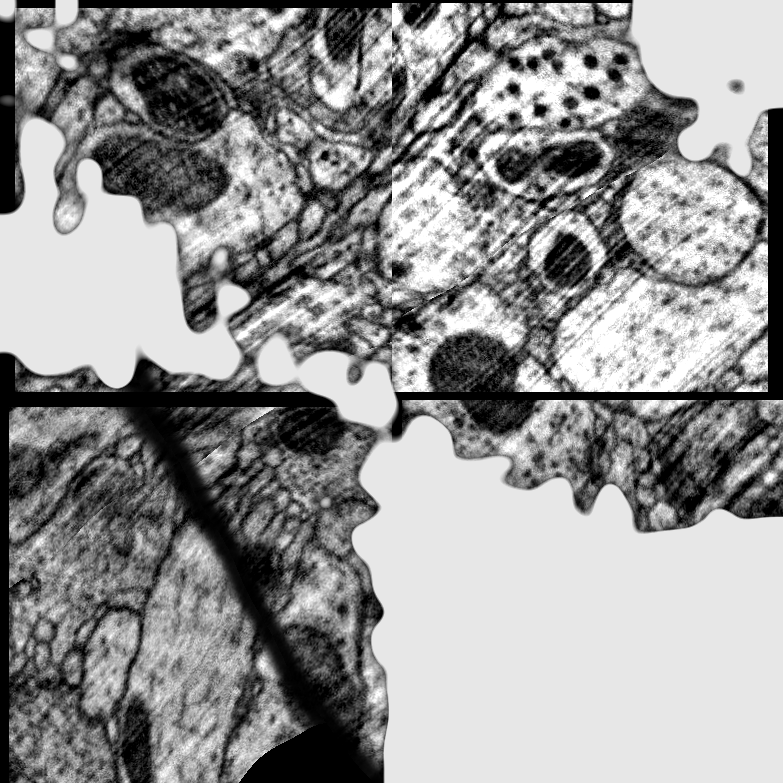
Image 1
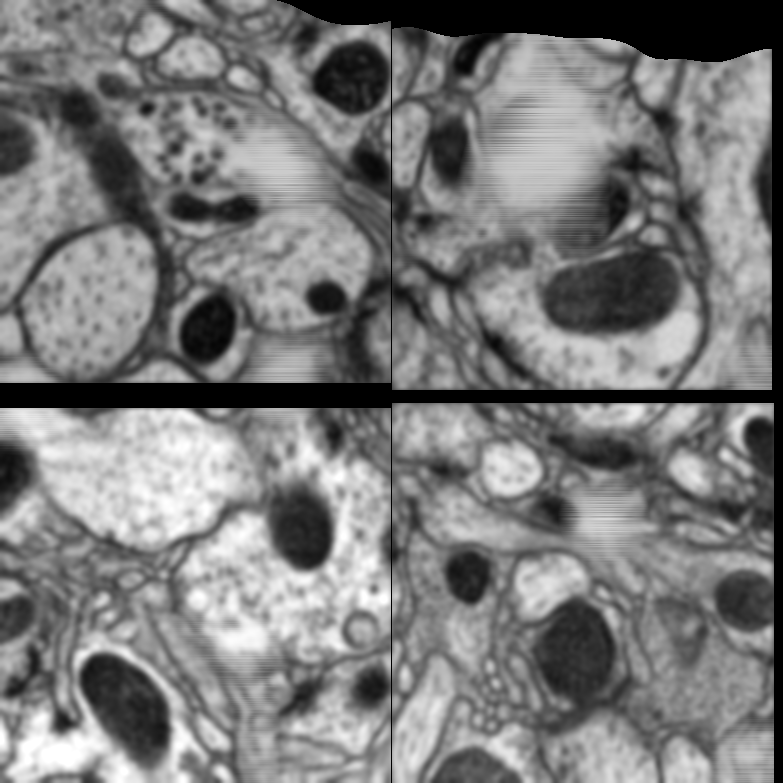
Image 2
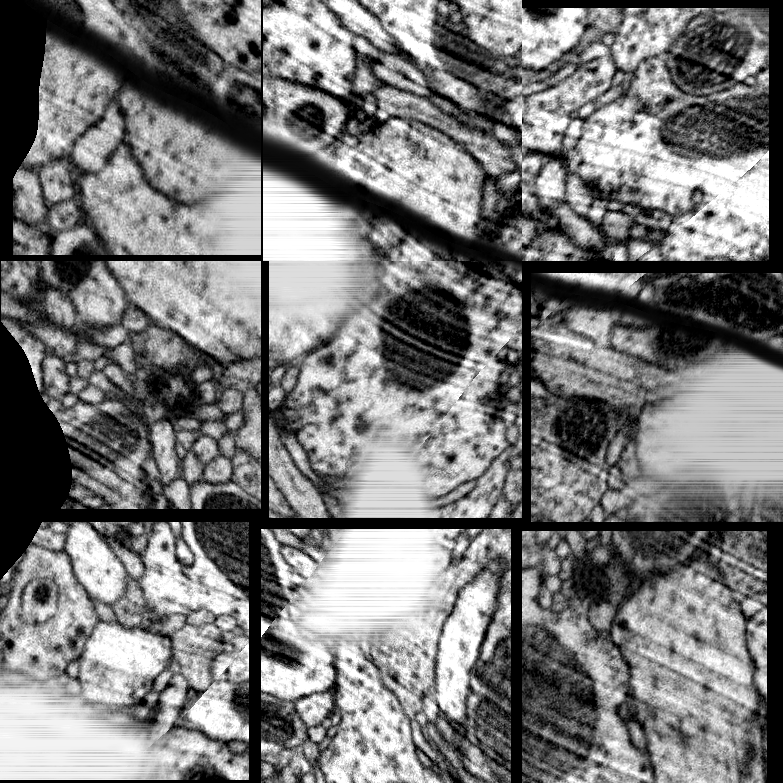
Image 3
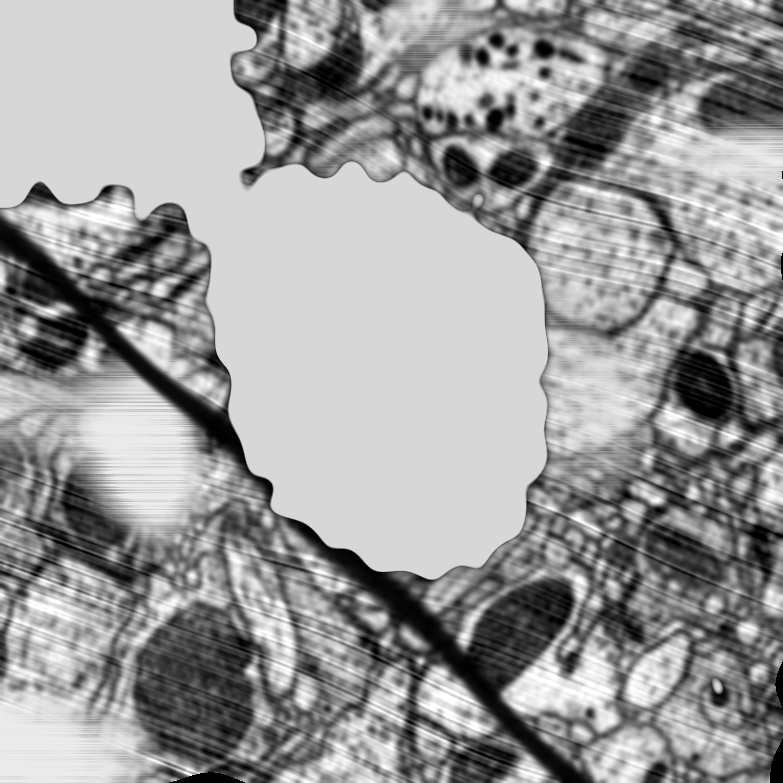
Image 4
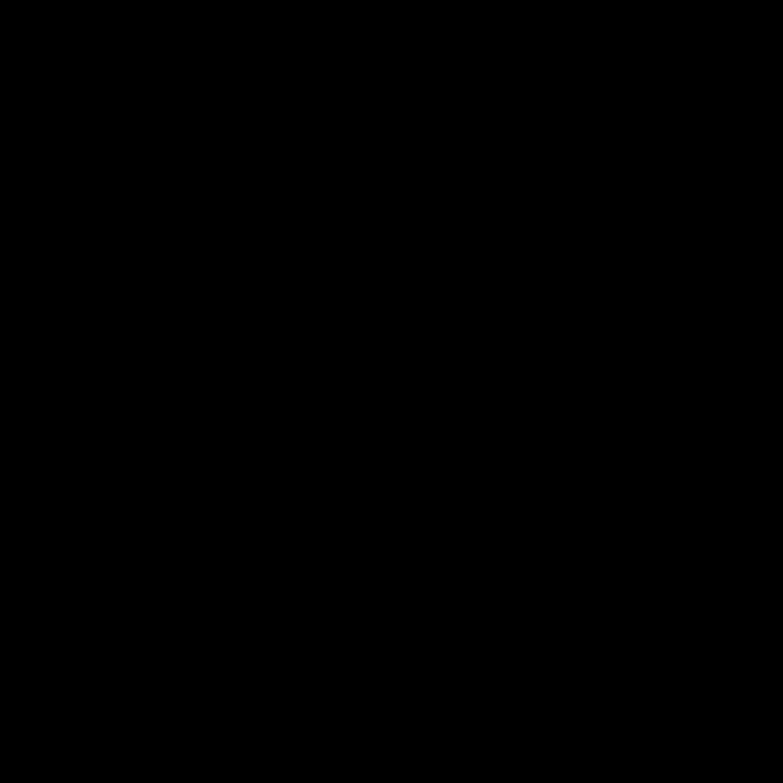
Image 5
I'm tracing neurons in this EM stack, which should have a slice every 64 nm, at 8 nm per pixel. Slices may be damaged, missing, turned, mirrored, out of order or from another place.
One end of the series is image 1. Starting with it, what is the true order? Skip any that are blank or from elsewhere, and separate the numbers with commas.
1, 3, 4, 2

